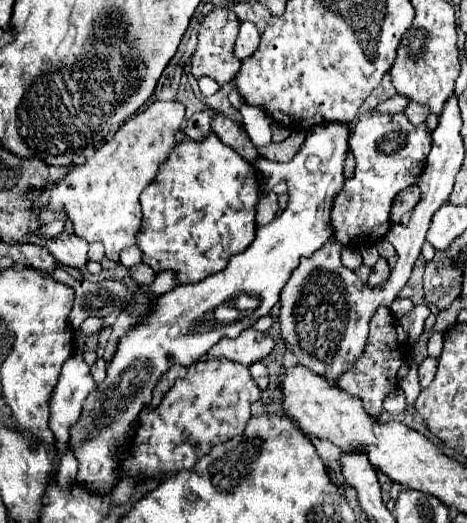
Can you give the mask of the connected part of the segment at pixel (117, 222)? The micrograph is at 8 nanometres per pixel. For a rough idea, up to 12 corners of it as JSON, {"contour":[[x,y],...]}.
{"contour":[[150,104],[84,164],[26,198],[106,258],[134,246],[138,198],[186,106]]}

